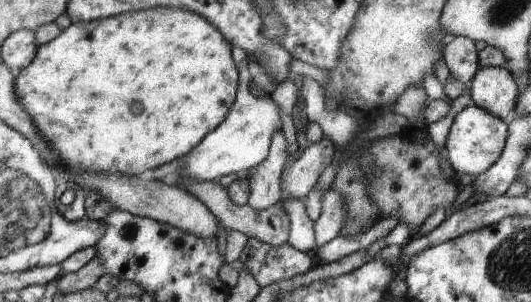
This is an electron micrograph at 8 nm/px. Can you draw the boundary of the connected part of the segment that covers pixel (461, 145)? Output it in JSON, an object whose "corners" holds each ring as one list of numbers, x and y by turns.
{"corners":[[467,105,453,118,452,125,444,141,446,159,455,175,467,173,472,177,479,176,495,164,504,149,507,139,508,124,495,117,488,110,475,105]]}

